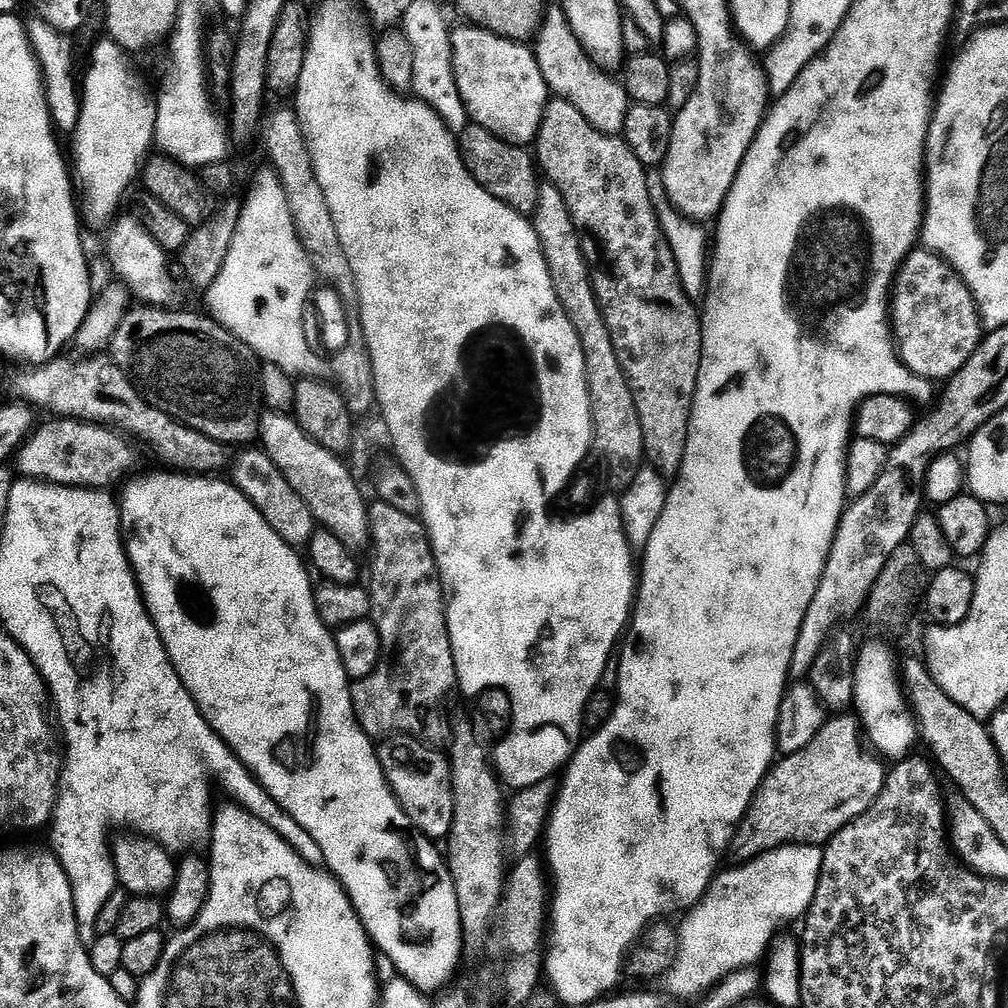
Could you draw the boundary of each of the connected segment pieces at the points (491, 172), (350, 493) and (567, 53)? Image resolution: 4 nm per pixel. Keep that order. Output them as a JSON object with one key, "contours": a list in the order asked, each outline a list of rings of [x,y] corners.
{"contours":[[[[470,122],[458,133],[458,143],[460,145],[460,157],[466,170],[470,170],[470,174],[479,184],[494,186],[494,190],[498,192],[498,194],[492,195],[494,198],[498,198],[506,206],[510,206],[515,212],[521,214],[530,214],[535,211],[536,203],[540,197],[541,181],[538,179],[538,165],[533,153],[527,147],[508,144],[501,136],[495,136],[490,130],[486,130],[481,124],[475,122]]],[[[268,414],[261,419],[258,437],[263,451],[282,470],[286,482],[310,506],[312,516],[321,529],[332,532],[349,550],[367,549],[370,544],[368,531],[368,509],[364,496],[360,493],[361,485],[353,476],[353,469],[337,453],[326,450],[300,429],[295,419],[288,414]]],[[[549,7],[544,17],[544,23],[534,40],[536,61],[542,70],[542,78],[546,82],[549,93],[553,97],[570,102],[599,132],[607,136],[623,133],[626,114],[630,101],[623,83],[604,77],[572,33],[568,19],[564,16],[563,7]]]]}

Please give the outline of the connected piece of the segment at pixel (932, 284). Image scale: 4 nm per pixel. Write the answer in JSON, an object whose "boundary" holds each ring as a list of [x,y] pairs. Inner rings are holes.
{"boundary":[[[923,246],[909,252],[896,274],[894,287],[890,292],[890,327],[904,367],[913,377],[925,376],[928,380],[940,380],[939,382],[951,380],[953,374],[962,370],[962,366],[968,361],[970,354],[974,354],[982,339],[980,310],[972,297],[972,291],[947,260],[943,260],[935,252],[929,252]]]}

